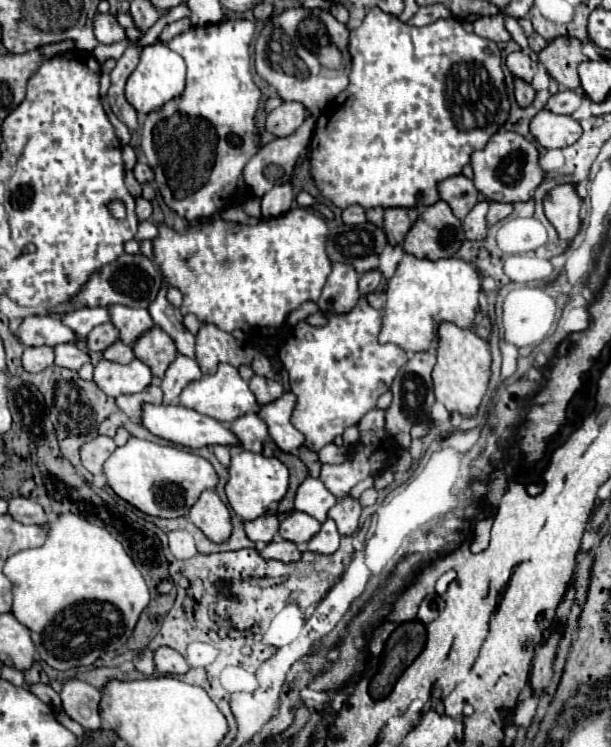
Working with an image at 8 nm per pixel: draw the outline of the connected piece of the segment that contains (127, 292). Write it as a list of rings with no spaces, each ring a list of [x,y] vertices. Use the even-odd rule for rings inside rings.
[[[120,254],[116,262],[110,262],[108,266],[102,266],[88,278],[88,286],[76,294],[76,302],[68,302],[70,308],[82,308],[82,306],[110,306],[110,304],[124,304],[132,308],[148,308],[148,304],[156,298],[158,290],[162,288],[164,280],[158,270],[158,266],[142,256],[142,254]]]

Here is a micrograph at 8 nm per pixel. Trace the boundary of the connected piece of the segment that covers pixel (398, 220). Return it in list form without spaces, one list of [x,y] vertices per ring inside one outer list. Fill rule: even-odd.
[[[388,208],[384,210],[384,232],[390,244],[400,244],[412,224],[418,218],[418,210],[412,208]]]

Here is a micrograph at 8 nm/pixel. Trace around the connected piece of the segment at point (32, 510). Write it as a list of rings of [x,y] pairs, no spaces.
[[[12,498],[8,500],[8,514],[22,524],[46,524],[48,516],[40,504],[28,498]]]

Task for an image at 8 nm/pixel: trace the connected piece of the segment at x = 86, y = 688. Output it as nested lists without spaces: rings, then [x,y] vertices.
[[[72,678],[64,682],[62,692],[62,706],[64,712],[76,720],[78,724],[84,726],[84,730],[98,730],[100,728],[100,714],[98,714],[98,704],[100,704],[100,690]]]

